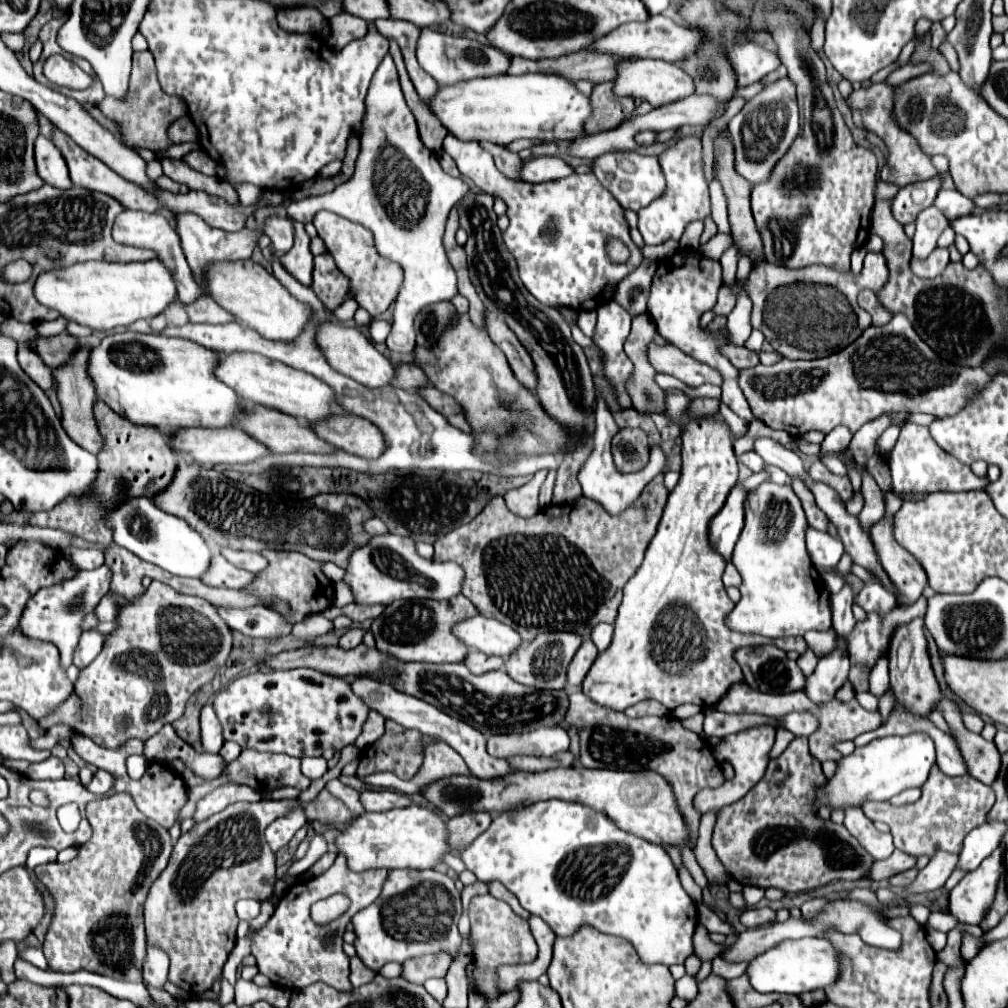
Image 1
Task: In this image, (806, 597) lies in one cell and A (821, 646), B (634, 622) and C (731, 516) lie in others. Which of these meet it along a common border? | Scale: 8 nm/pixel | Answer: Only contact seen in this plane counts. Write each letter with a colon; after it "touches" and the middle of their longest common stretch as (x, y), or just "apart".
A: touches (817, 630)
B: touches (755, 633)
C: touches (741, 529)

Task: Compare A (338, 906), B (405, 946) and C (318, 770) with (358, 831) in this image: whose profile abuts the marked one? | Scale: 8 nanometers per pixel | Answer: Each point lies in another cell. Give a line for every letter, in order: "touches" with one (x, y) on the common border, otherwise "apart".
A: apart
B: touches (413, 869)
C: apart

